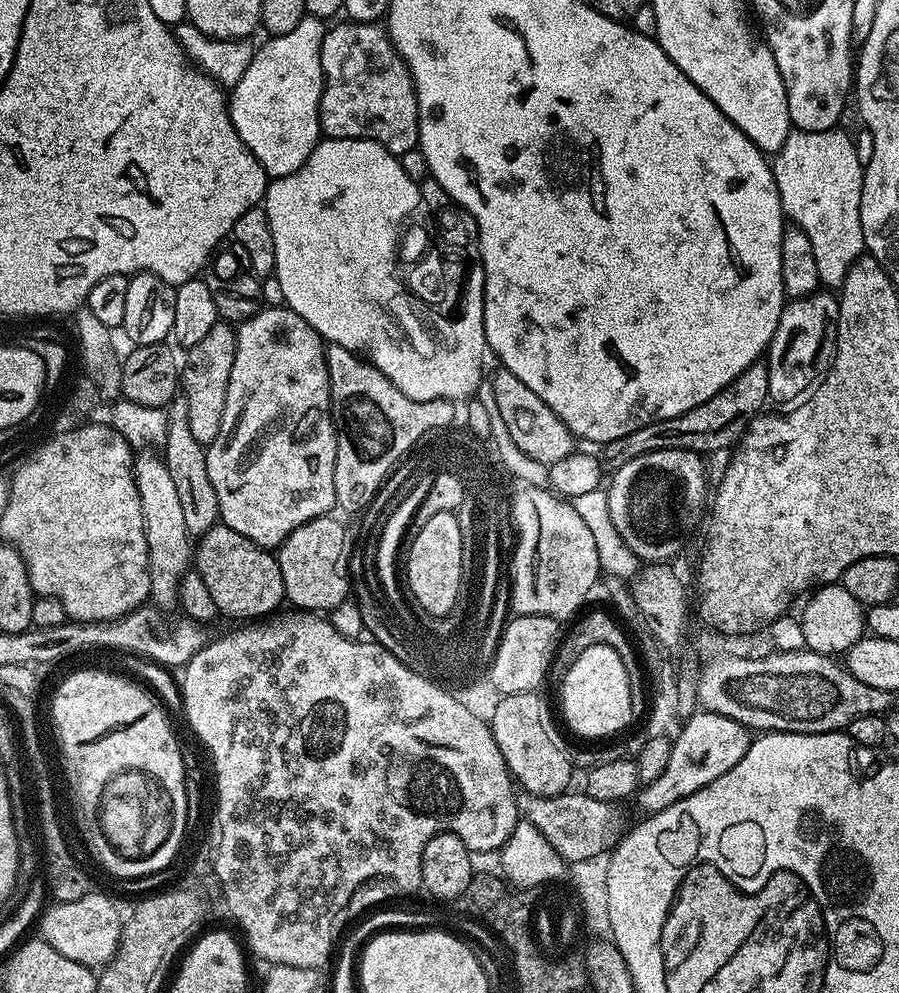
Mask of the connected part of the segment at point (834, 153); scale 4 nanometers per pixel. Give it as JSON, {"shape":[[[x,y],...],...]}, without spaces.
{"shape":[[[836,128],[825,132],[793,130],[789,132],[786,142],[782,142],[779,152],[775,153],[771,161],[784,215],[795,227],[804,231],[806,238],[810,238],[810,247],[814,250],[818,265],[818,278],[821,285],[828,290],[839,289],[852,264],[866,252],[860,217],[865,161],[856,153],[851,138],[840,131]]]}

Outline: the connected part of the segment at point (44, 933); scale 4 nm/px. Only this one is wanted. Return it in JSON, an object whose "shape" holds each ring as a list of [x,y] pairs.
{"shape":[[[96,890],[77,901],[49,903],[38,920],[39,935],[66,958],[93,970],[103,969],[116,957],[116,949],[120,947],[122,923],[116,905],[115,899]]]}

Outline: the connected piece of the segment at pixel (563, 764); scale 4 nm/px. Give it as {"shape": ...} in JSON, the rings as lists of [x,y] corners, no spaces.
{"shape":[[[539,691],[519,692],[501,696],[491,720],[492,737],[502,750],[513,781],[524,787],[530,796],[557,796],[569,791],[572,780],[572,760],[568,757],[568,748],[552,721],[552,712]]]}

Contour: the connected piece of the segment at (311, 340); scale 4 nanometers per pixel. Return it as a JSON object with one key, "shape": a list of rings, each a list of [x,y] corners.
{"shape":[[[279,306],[280,308],[261,307],[258,314],[254,314],[251,318],[244,321],[243,324],[236,328],[236,349],[234,350],[234,367],[230,370],[230,384],[226,386],[226,406],[222,410],[222,426],[218,426],[218,438],[214,438],[214,442],[207,445],[206,448],[206,470],[210,474],[210,482],[214,482],[214,494],[218,494],[218,506],[220,507],[220,520],[226,526],[230,526],[230,530],[234,530],[238,534],[242,534],[246,538],[250,538],[250,542],[254,542],[259,548],[269,550],[279,549],[284,539],[294,530],[298,530],[298,526],[302,526],[306,522],[310,522],[319,516],[326,516],[329,511],[329,504],[332,502],[332,479],[334,478],[334,454],[336,453],[336,436],[337,428],[332,425],[332,399],[330,398],[330,390],[328,389],[328,367],[324,361],[326,351],[325,341],[318,335],[314,329],[301,318],[296,312],[287,306]]]}

